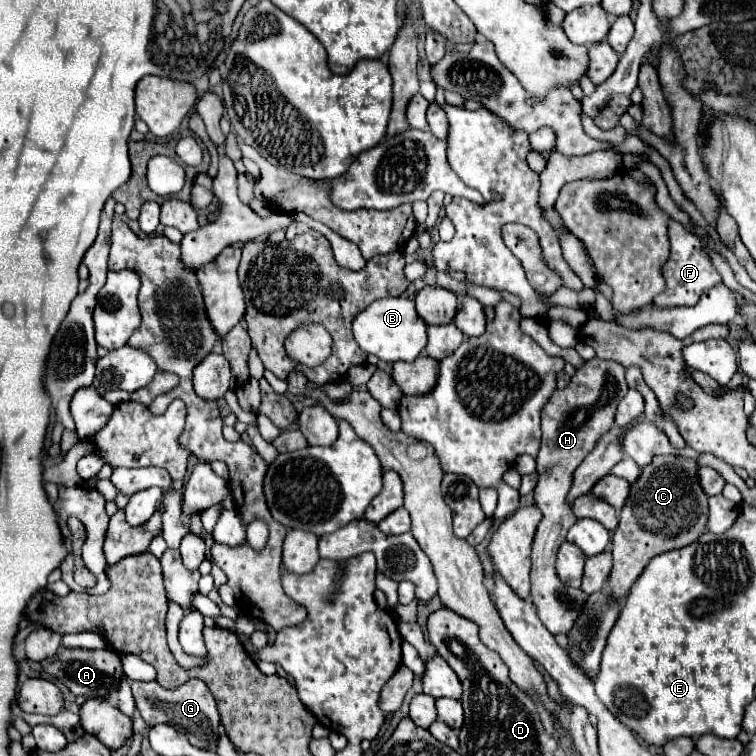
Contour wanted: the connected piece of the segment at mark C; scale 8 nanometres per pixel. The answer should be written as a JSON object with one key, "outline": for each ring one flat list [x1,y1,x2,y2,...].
{"outline":[[661,456,641,468,639,478,631,484,629,500,619,512,619,526,613,534,613,570,609,576,609,596,613,600,627,596,653,556,689,546,707,530,709,496,699,484,697,468,697,464,677,464,677,456]]}

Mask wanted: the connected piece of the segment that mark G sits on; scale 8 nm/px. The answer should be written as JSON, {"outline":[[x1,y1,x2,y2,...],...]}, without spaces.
{"outline":[[191,678,187,684,175,688,175,690,165,690,163,686,159,686,155,680,151,682,133,682,133,698,135,698,135,706,141,714,141,718,149,724,169,724,173,728,177,728,179,732,183,732,189,742,197,748,209,750,215,748,217,744,217,736,219,736,219,714,217,714,217,706,215,700,207,688,207,684,199,678]]}

